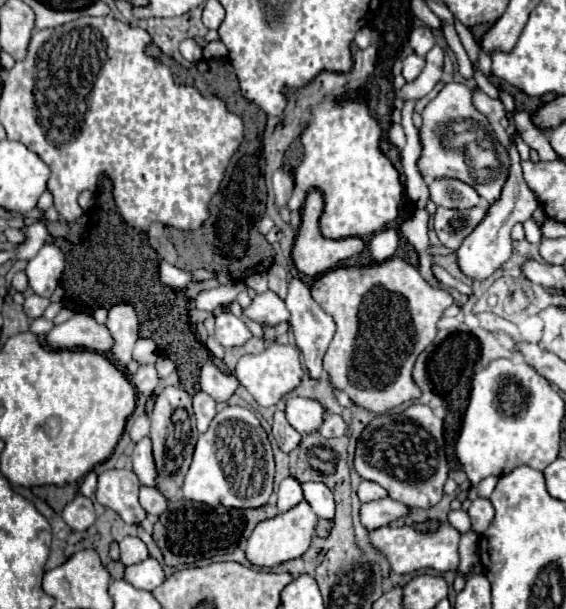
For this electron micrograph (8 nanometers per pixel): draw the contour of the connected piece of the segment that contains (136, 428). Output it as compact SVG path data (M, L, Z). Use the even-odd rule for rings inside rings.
M142 414L142 416L134 418L134 420L130 420L130 426L128 426L128 434L130 434L132 442L138 442L140 438L148 436L148 432L150 432L150 418L148 418L146 414Z

